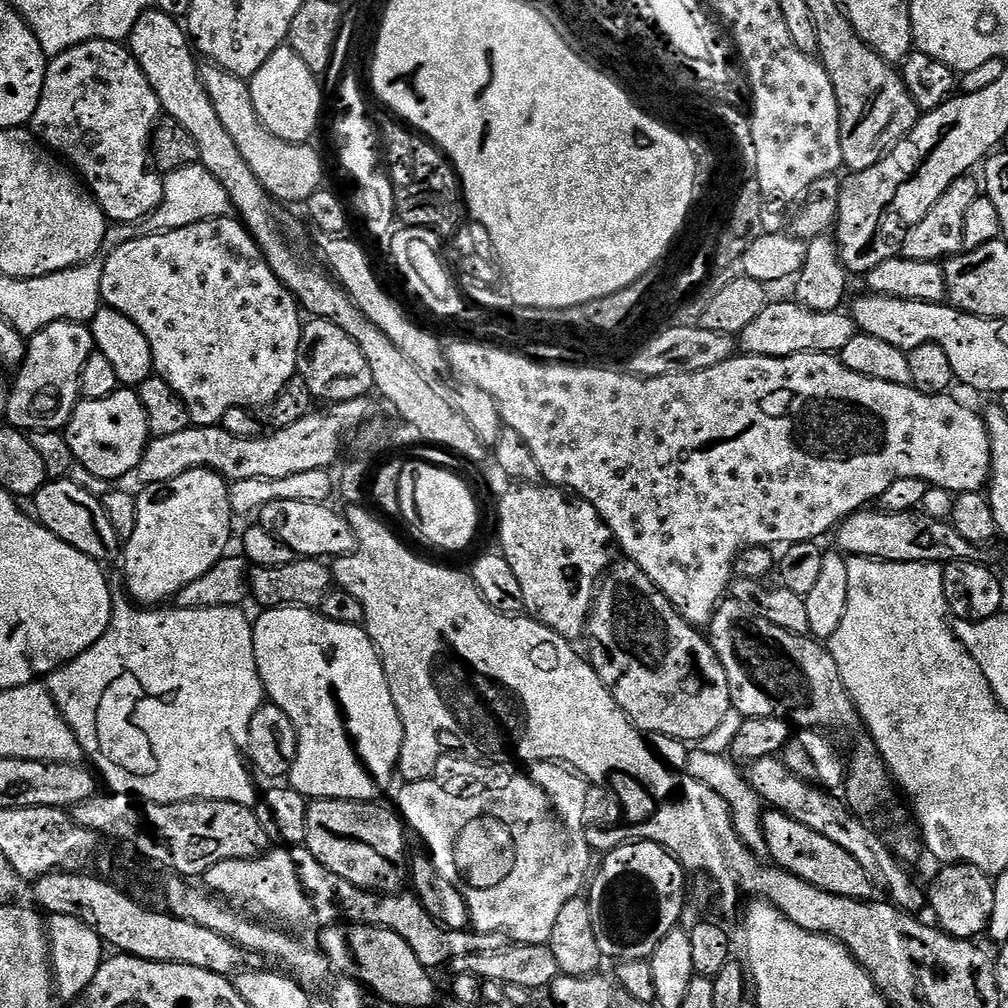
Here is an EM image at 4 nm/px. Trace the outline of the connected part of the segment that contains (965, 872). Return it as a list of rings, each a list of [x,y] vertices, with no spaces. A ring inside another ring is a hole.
[[[950,864],[939,869],[941,872],[926,888],[926,904],[936,915],[935,923],[941,932],[956,940],[975,941],[976,936],[983,937],[988,930],[990,914],[994,914],[993,877],[973,864]]]

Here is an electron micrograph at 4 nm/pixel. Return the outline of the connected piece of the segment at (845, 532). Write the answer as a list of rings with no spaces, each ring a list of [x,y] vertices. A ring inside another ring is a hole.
[[[861,510],[840,521],[834,529],[835,547],[848,556],[865,556],[871,560],[918,562],[948,565],[955,560],[979,561],[981,549],[966,542],[947,519],[928,516],[923,510],[914,512],[882,512]]]

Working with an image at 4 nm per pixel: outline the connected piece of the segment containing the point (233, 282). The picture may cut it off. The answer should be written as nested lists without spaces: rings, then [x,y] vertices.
[[[236,218],[219,220],[203,220],[190,226],[182,226],[178,230],[170,230],[159,234],[140,234],[136,239],[120,244],[107,253],[108,261],[102,264],[102,282],[100,294],[107,307],[126,314],[146,334],[146,342],[150,342],[152,351],[152,367],[155,375],[163,378],[179,396],[184,399],[192,424],[197,428],[211,428],[219,425],[220,420],[231,408],[264,408],[272,404],[284,392],[284,387],[297,375],[298,350],[300,349],[300,333],[302,331],[302,309],[296,303],[295,296],[285,288],[284,284],[270,270],[260,245],[256,243],[243,223]]]

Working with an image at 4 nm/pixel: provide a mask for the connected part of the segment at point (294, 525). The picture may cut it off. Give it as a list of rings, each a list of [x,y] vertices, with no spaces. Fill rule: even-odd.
[[[287,500],[286,502],[270,502],[258,513],[259,527],[265,528],[274,538],[278,538],[300,558],[335,558],[349,556],[356,550],[356,535],[350,526],[347,515],[343,511],[335,512],[331,503],[302,502]]]

